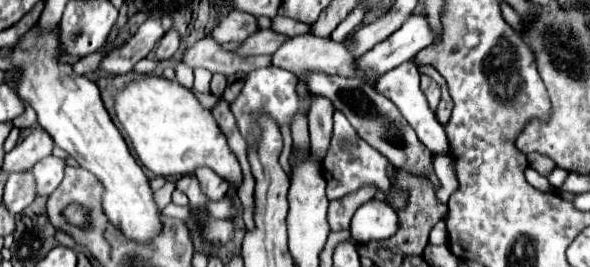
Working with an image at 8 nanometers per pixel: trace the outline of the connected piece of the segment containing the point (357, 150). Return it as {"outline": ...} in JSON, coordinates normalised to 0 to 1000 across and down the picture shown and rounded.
{"outline":[[[576,416],[566,423],[566,491],[556,558],[559,566],[553,566],[553,596],[546,603],[546,633],[556,648],[556,663],[549,663],[556,745],[576,745],[580,730],[597,723],[614,693],[637,693],[651,723],[661,708],[661,678],[654,655],[658,596],[644,581],[634,551],[627,551],[617,521],[610,521],[593,453]]]}

